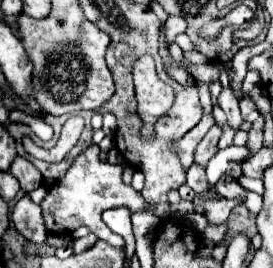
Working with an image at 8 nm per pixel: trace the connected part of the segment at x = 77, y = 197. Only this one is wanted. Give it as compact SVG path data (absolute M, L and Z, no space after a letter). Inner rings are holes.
M91 144L85 152L81 152L71 168L67 170L67 174L57 180L51 190L47 192L47 196L41 202L43 208L43 222L49 234L71 234L73 230L77 230L79 226L87 226L93 234L97 234L101 240L105 240L111 246L117 246L121 250L125 250L125 240L111 232L105 222L101 220L101 212L107 208L117 208L117 206L125 206L131 212L143 212L149 210L159 218L169 218L171 216L171 206L169 202L161 202L161 204L149 204L145 202L145 198L141 196L141 192L137 192L133 186L123 184L121 180L123 174L123 164L109 164L109 162L101 162L99 160L99 146Z

